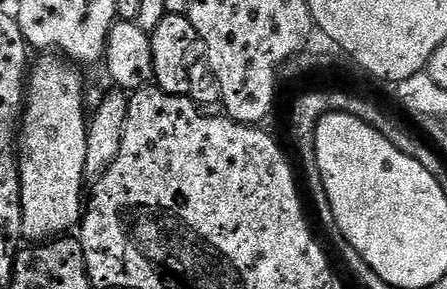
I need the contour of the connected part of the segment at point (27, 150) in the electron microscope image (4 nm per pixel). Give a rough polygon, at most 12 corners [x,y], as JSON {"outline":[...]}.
{"outline":[[80,67],[28,73],[17,145],[22,234],[80,223],[88,145]]}

